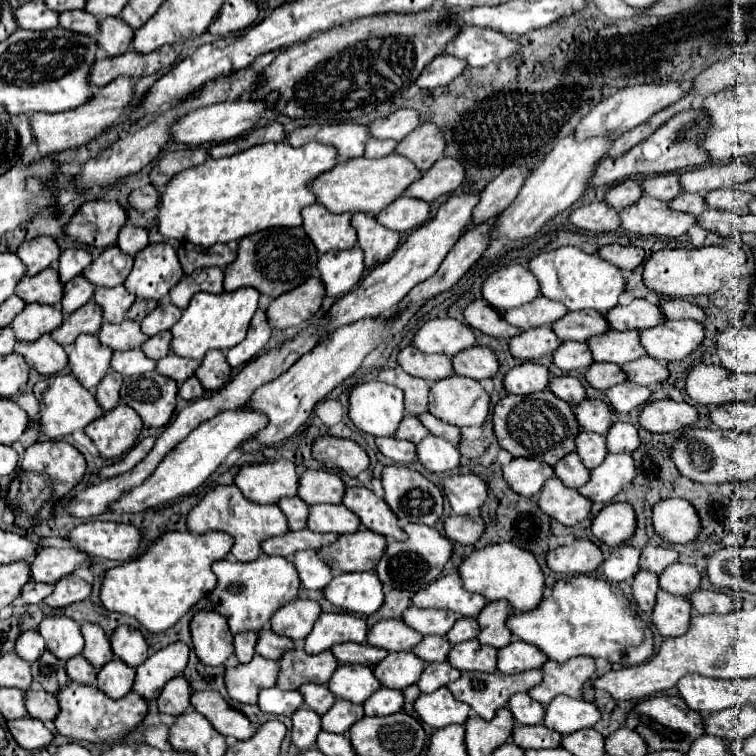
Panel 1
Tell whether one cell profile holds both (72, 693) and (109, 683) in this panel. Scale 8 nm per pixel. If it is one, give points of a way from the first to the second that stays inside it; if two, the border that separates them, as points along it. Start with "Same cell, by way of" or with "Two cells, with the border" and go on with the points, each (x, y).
Two cells, with the border (96, 685), (101, 692), (114, 699), (123, 698), (123, 696), (132, 691)

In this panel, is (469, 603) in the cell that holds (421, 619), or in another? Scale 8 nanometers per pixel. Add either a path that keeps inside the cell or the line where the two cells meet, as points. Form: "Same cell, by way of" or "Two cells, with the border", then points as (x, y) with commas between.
Two cells, with the border (412, 605), (416, 606), (416, 608), (432, 608), (437, 610), (453, 611), (456, 615), (458, 615), (458, 617)

